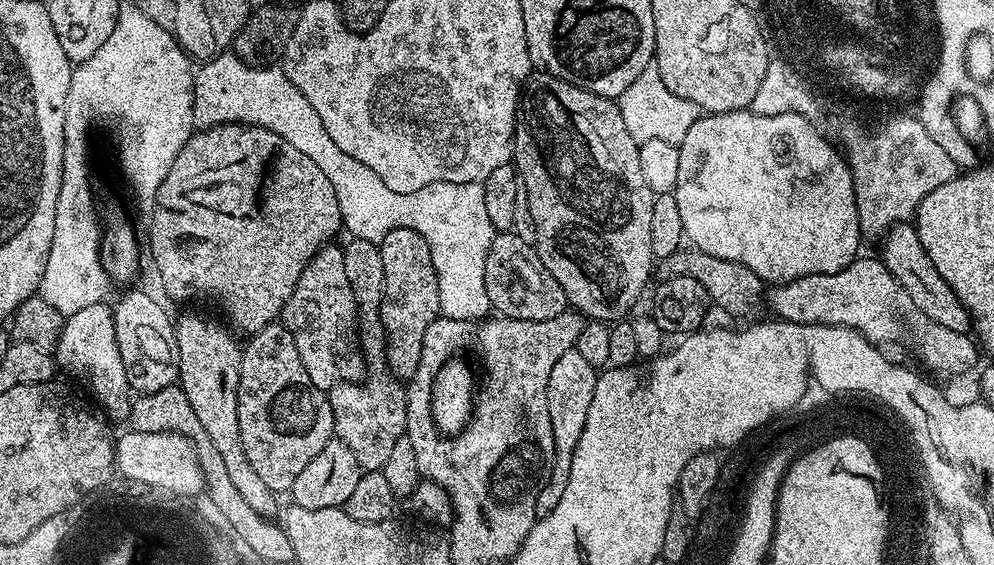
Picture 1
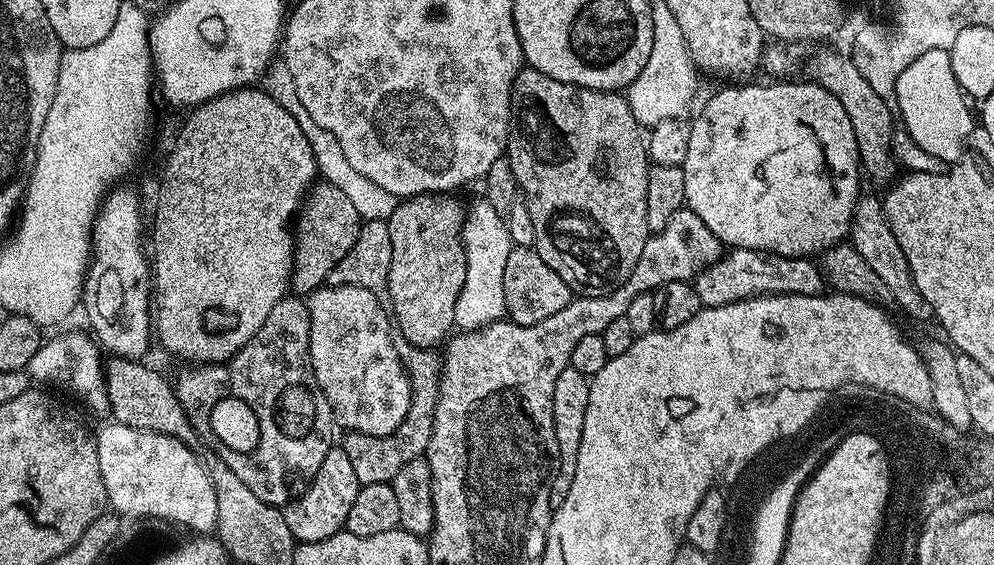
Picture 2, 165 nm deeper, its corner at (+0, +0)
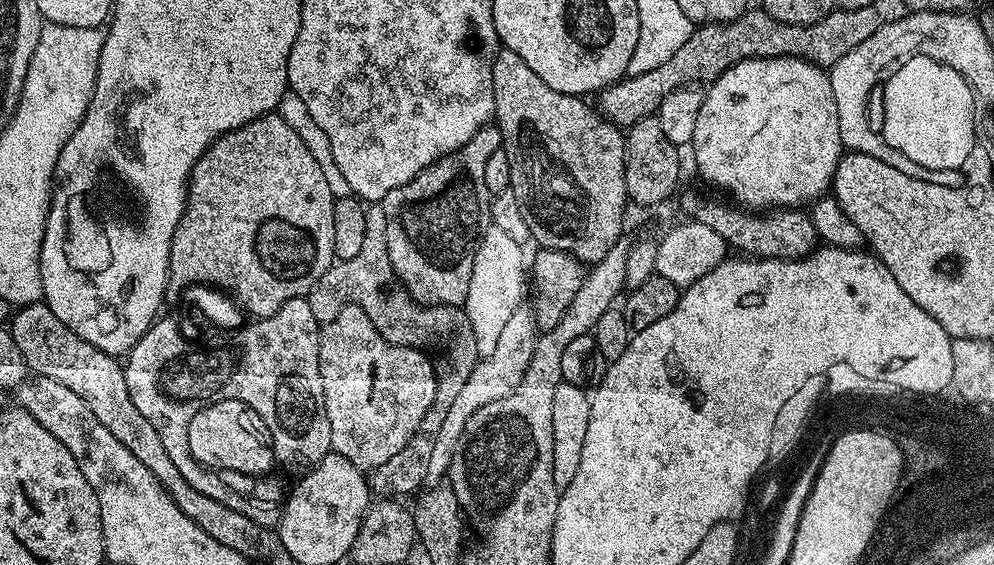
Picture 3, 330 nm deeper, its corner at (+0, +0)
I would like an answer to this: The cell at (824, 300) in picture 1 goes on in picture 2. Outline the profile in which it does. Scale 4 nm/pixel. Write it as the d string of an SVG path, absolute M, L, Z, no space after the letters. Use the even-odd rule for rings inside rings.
M734 248L725 251L708 268L703 268L696 275L694 287L701 305L713 308L737 304L739 300L755 296L818 296L825 291L826 281L823 271L811 259Z

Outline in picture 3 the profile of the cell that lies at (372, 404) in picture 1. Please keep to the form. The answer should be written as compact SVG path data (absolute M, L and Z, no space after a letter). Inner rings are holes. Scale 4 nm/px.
M372 202L366 208L366 238L362 238L362 250L354 254L349 260L336 260L314 282L309 290L308 301L310 310L314 310L314 318L321 326L329 324L347 304L357 304L366 310L366 318L374 322L378 334L386 338L386 342L406 346L407 348L427 349L427 344L440 340L443 336L452 336L448 340L448 349L444 357L436 364L436 397L420 423L419 431L428 432L426 436L417 434L394 454L394 458L382 462L382 466L371 469L366 479L369 489L380 498L404 498L419 493L425 487L430 473L430 450L432 449L432 436L442 426L442 418L446 418L446 410L450 410L450 402L458 398L458 390L470 378L477 362L476 339L470 326L470 318L463 307L450 304L417 304L404 284L396 277L394 266L390 262L390 254L386 250L386 214L379 203Z

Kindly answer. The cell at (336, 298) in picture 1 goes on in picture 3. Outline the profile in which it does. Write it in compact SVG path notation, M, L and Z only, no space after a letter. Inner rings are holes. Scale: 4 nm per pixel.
M347 304L329 324L320 330L320 377L326 402L326 418L330 418L330 438L332 451L350 458L354 466L361 470L371 470L382 466L389 458L394 458L412 436L417 435L420 423L430 410L436 397L436 364L428 361L427 351L407 348L386 342L382 334L366 318L366 310L357 304Z

